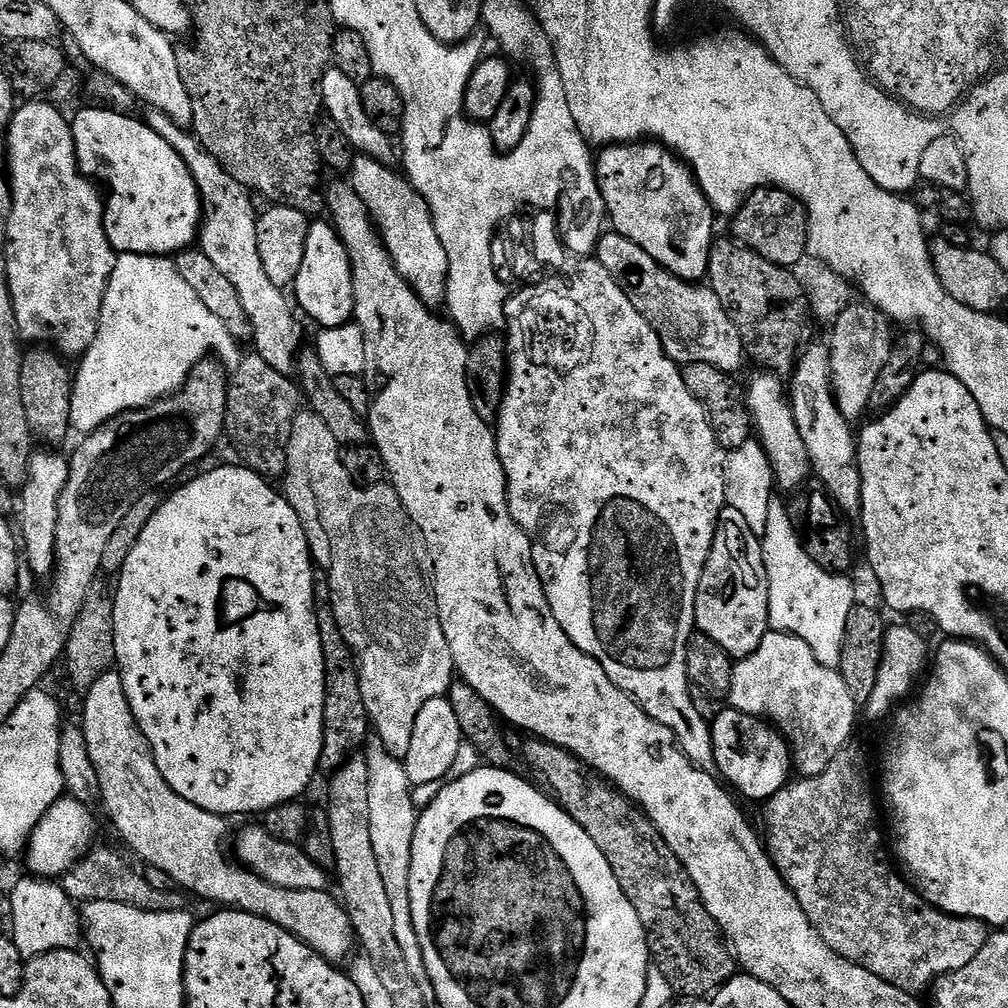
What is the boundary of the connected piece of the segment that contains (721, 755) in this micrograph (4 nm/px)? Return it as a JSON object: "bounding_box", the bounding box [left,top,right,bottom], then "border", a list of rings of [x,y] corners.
{"bounding_box":[710,706,789,802],"border":[[[731,706],[725,709],[725,712],[724,709],[717,711],[716,719],[710,724],[716,772],[737,793],[740,791],[742,795],[749,796],[752,800],[767,802],[774,794],[778,794],[778,790],[782,790],[785,784],[789,783],[788,742],[775,727],[769,726],[763,719],[739,712],[737,708]]]}

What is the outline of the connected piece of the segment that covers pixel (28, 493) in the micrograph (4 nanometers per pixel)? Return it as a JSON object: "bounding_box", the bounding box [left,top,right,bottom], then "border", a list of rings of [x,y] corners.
{"bounding_box":[18,450,68,577],"border":[[[44,450],[48,452],[37,451],[30,462],[30,474],[28,481],[24,483],[20,500],[20,528],[18,524],[18,536],[22,541],[22,556],[26,561],[26,568],[36,576],[51,577],[55,573],[58,565],[56,562],[56,539],[58,538],[58,502],[62,490],[66,486],[68,477],[68,460],[65,457],[55,456],[55,451]]]}

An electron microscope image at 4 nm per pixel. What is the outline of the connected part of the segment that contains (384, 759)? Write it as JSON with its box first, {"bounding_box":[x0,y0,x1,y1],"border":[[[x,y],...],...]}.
{"bounding_box":[366,742,436,1006],"border":[[[378,742],[367,745],[366,759],[370,770],[370,843],[374,846],[378,871],[386,886],[386,898],[390,898],[398,947],[402,949],[410,975],[414,977],[414,982],[418,982],[420,993],[429,1006],[432,1006],[436,1004],[436,991],[426,970],[426,958],[422,958],[422,942],[418,942],[418,930],[414,930],[414,914],[410,910],[410,866],[418,819],[418,809],[412,801],[414,785],[408,780],[403,759],[392,756]]]}

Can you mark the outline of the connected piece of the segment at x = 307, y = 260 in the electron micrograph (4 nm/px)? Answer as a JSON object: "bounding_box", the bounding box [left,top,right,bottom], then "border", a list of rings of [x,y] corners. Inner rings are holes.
{"bounding_box":[294,218,354,329],"border":[[[316,218],[309,223],[306,234],[306,252],[302,254],[302,268],[296,275],[294,291],[295,303],[321,329],[337,328],[353,319],[354,282],[350,270],[350,258],[346,254],[346,246],[342,246],[342,238],[336,233],[327,219]]]}

